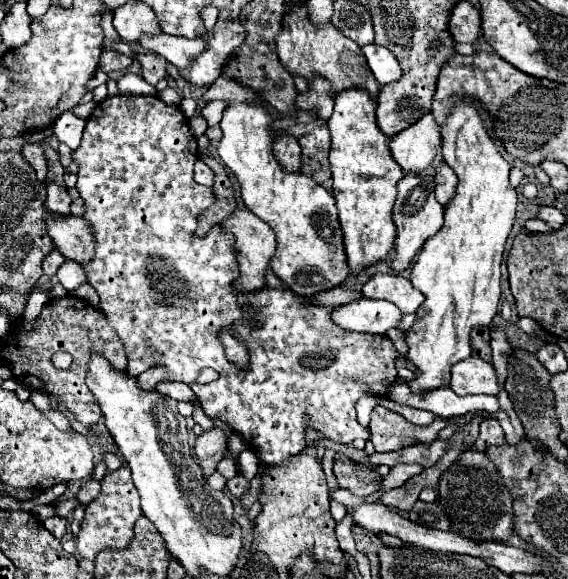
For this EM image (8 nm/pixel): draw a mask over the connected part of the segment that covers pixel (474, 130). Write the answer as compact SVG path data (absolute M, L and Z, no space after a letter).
M460 102L452 108L442 128L442 140L444 140L442 142L444 162L456 172L458 188L456 188L456 198L446 206L442 230L434 238L428 238L428 242L422 246L412 266L412 276L410 276L412 286L418 288L426 296L426 300L416 310L416 322L412 324L412 328L404 332L408 344L408 360L416 366L416 376L412 380L398 378L398 382L408 384L408 388L414 394L426 394L450 386L450 376L452 376L450 368L456 362L472 356L474 352L472 338L470 338L472 328L492 326L492 318L496 316L498 302L500 302L500 264L502 264L504 244L512 230L514 214L516 214L516 190L510 188L508 184L510 166L498 154L474 106Z

